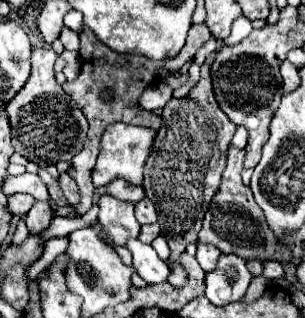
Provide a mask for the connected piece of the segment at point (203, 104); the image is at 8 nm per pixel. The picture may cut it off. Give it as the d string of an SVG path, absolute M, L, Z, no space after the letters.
M212 53L202 65L202 77L192 87L192 91L182 99L170 99L166 103L162 113L162 127L152 147L152 155L144 167L144 193L156 205L160 233L166 237L172 251L168 257L172 267L168 281L172 287L186 285L188 277L180 265L180 255L186 251L186 245L196 243L204 213L220 187L222 171L226 167L226 149L236 131L236 125L232 125L232 121L228 121L228 117L224 117L222 109L218 107L212 91L210 65L214 55L216 53Z

